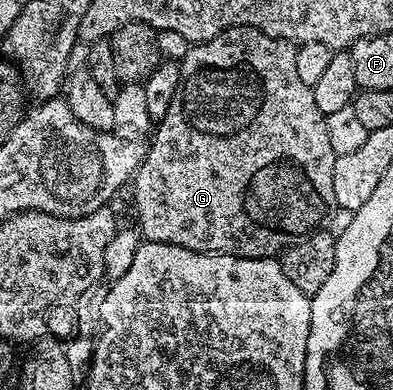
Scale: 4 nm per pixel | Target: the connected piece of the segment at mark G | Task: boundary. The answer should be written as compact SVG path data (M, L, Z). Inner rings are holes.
M235 26L223 30L218 36L195 43L189 49L192 51L180 62L180 83L174 92L174 100L170 100L166 116L162 116L162 120L155 123L154 133L144 152L144 160L136 170L130 186L132 198L136 201L135 225L143 241L174 244L178 248L190 248L203 254L229 254L239 258L276 258L283 255L291 246L302 244L302 240L309 238L327 223L324 221L331 216L336 206L334 164L337 155L334 148L330 148L330 136L326 136L326 116L318 112L318 104L314 104L312 87L302 84L298 76L297 49L297 43L287 42L285 38L266 36L261 30L249 26Z

